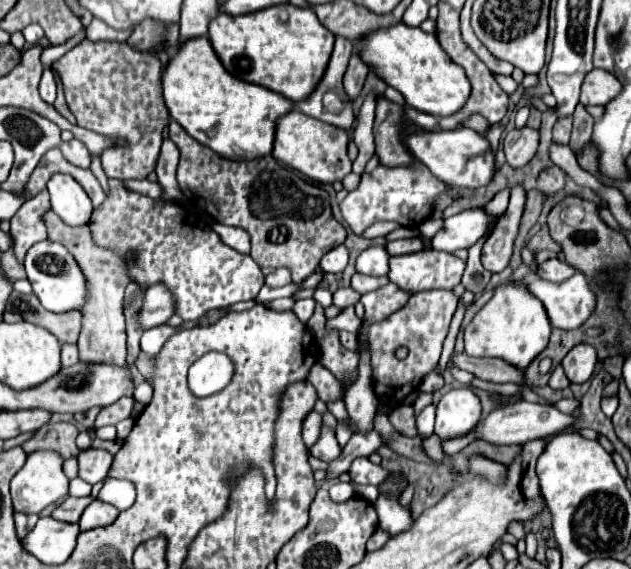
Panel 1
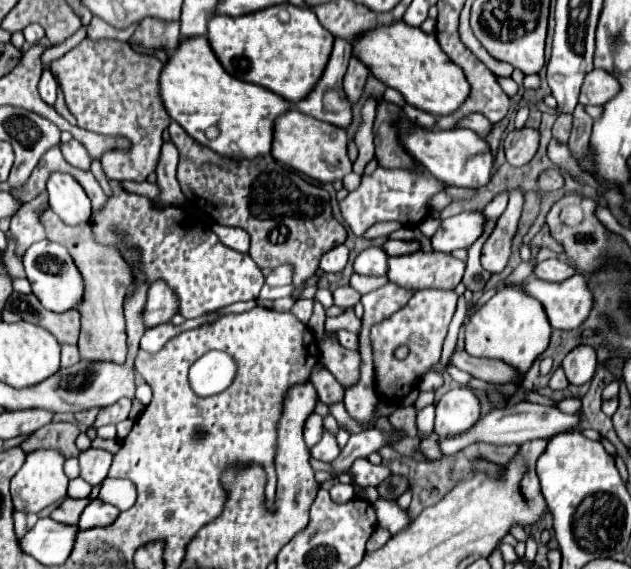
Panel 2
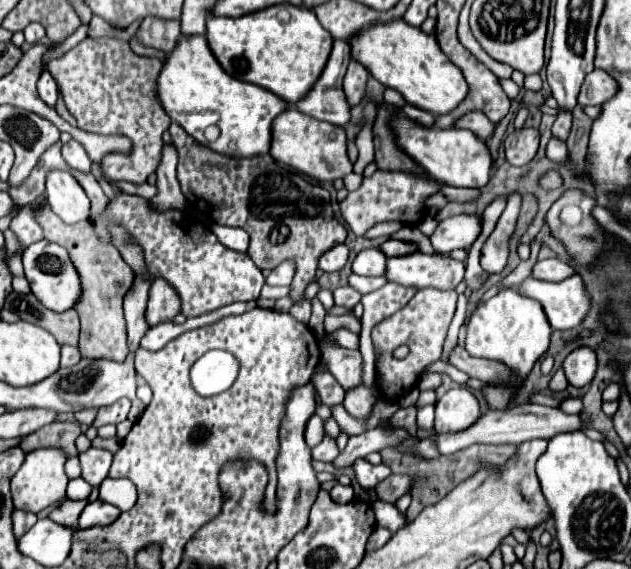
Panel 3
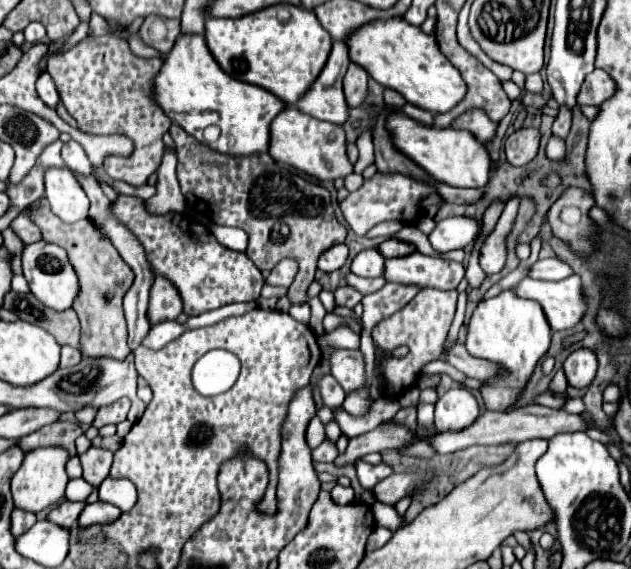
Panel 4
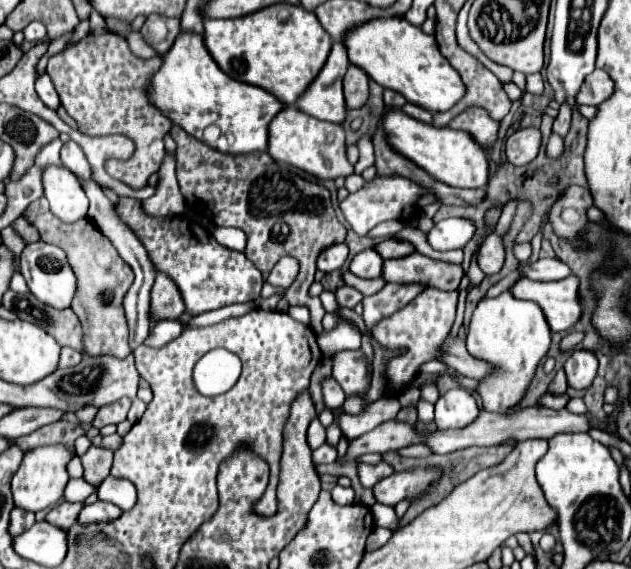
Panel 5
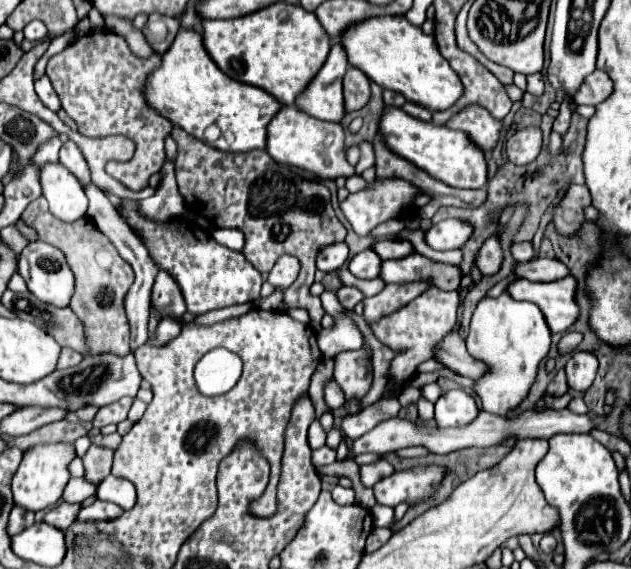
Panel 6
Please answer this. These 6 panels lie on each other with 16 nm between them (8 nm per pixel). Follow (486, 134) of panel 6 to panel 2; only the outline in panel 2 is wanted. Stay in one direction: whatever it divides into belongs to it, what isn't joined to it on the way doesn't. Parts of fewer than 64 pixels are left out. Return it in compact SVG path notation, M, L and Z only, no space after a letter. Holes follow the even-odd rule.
M476 114L476 116L468 116L468 120L464 120L464 124L460 124L460 128L472 128L472 130L476 130L480 136L486 138L486 134L488 134L490 128L492 128L492 124L488 124L488 120L486 120L484 116Z

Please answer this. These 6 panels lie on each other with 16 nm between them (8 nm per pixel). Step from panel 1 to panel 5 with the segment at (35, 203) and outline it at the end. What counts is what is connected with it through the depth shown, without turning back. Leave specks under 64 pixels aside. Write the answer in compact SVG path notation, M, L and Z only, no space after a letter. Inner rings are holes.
M20 214L20 216L16 218L16 222L12 224L12 228L14 228L22 238L24 238L24 242L26 242L26 244L40 240L38 228L28 220L28 216L26 216L26 214Z

